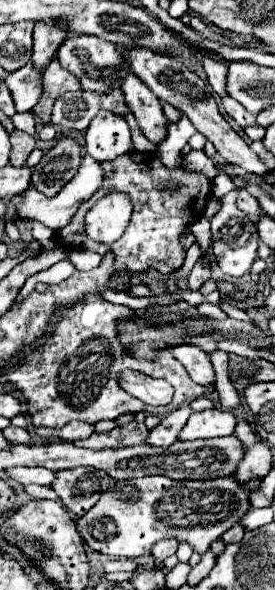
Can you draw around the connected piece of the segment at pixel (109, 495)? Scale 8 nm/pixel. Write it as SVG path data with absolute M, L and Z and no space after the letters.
M144 476L116 482L100 496L78 522L78 532L90 550L114 558L140 558L150 552L152 544L162 538L190 542L196 552L204 554L214 540L252 508L246 490L234 478L174 482L166 476Z

